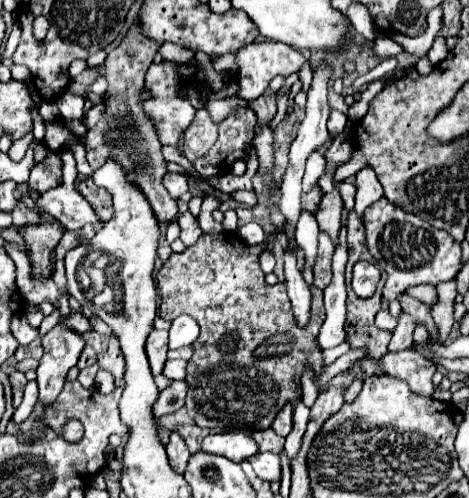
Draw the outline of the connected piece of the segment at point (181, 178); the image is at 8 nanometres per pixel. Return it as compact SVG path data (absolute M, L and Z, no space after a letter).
M166 174L162 178L162 184L174 200L178 200L184 192L188 192L188 178L184 174Z

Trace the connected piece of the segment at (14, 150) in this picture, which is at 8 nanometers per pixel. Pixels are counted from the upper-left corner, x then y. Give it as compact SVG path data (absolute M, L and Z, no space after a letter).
M28 132L24 138L20 138L20 140L16 140L16 142L12 144L12 148L8 150L8 156L10 156L14 162L22 160L24 154L26 154L26 150L28 150L28 146L30 146L32 142L34 142L34 134Z

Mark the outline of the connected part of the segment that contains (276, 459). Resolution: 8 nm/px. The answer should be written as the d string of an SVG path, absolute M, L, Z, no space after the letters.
M256 452L250 458L250 464L258 478L268 482L280 482L280 456L274 452Z

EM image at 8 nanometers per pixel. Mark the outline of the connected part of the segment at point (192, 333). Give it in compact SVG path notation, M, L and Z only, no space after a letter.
M186 314L176 316L170 326L170 350L178 350L194 344L198 334L200 334L198 322L192 316L186 316Z

